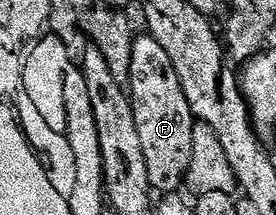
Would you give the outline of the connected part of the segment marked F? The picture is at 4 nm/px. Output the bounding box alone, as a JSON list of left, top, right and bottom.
[128,33,195,193]

